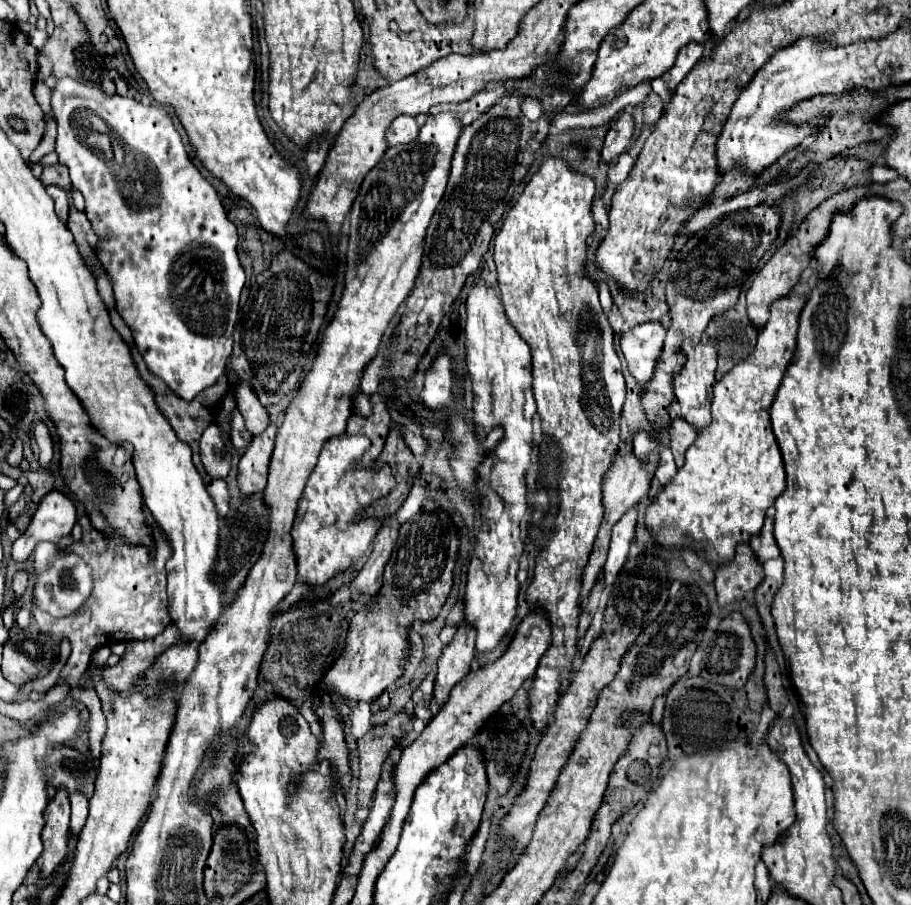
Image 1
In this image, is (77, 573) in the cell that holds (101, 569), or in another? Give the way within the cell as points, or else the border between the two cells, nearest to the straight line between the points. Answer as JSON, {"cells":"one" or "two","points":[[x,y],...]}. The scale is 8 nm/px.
{"cells":"two","points":[[75,613],[91,597],[93,576],[90,567],[84,562],[83,558],[80,558],[79,554],[65,553],[65,551]]}

